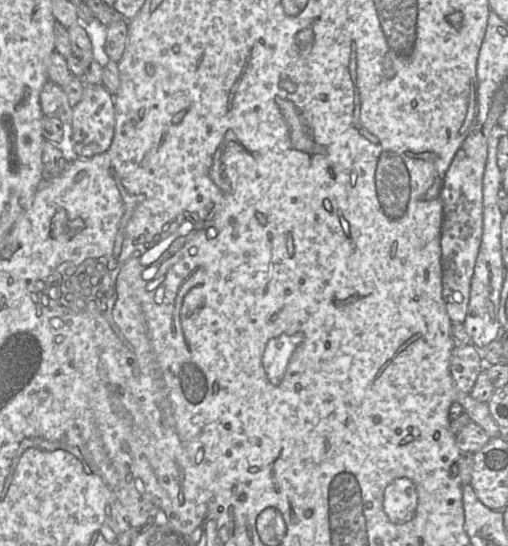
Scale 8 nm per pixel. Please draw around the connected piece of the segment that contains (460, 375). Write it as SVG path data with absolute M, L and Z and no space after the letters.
M472 343L454 346L450 358L450 373L457 390L469 394L484 368L481 351Z

